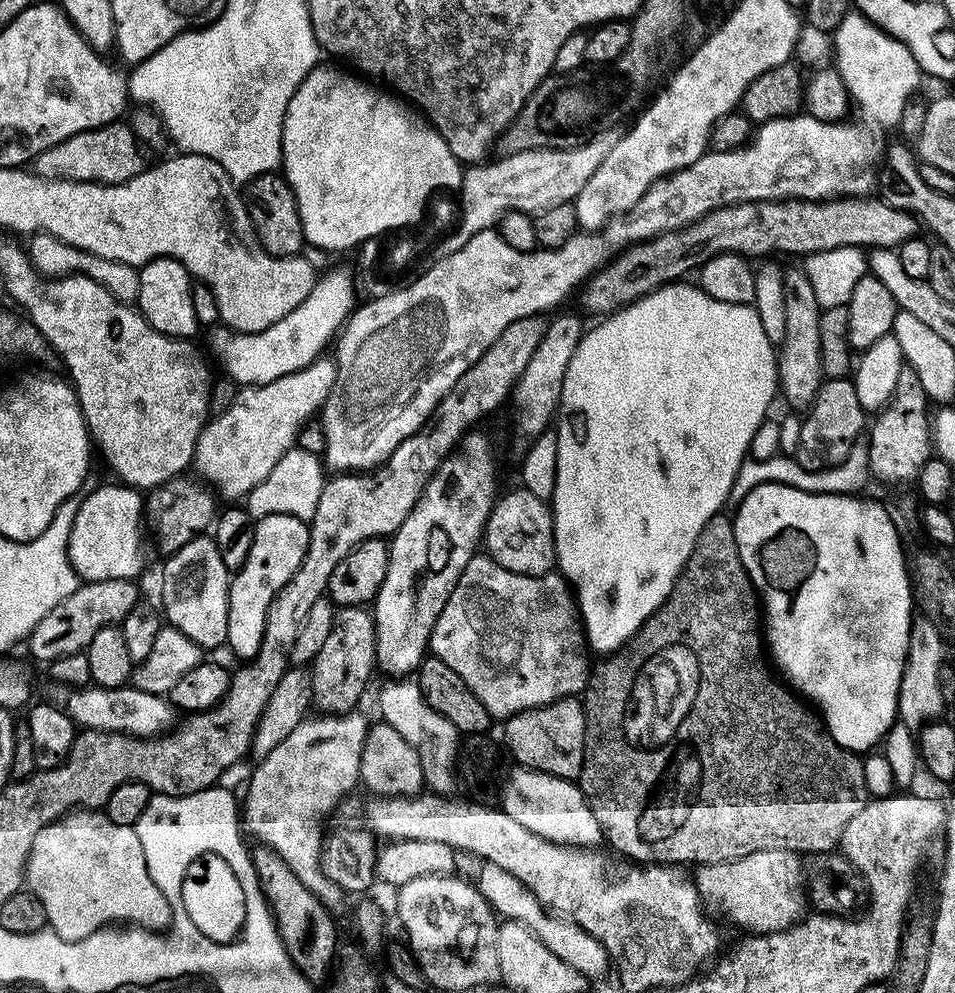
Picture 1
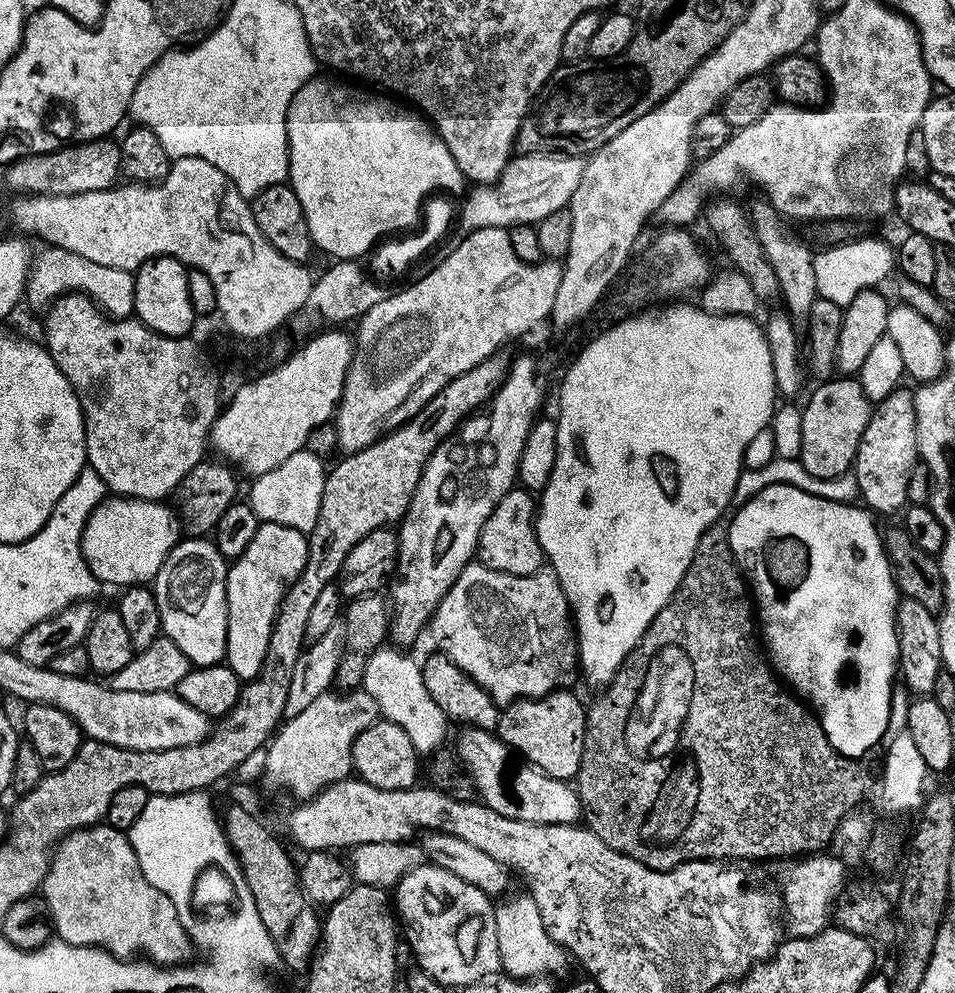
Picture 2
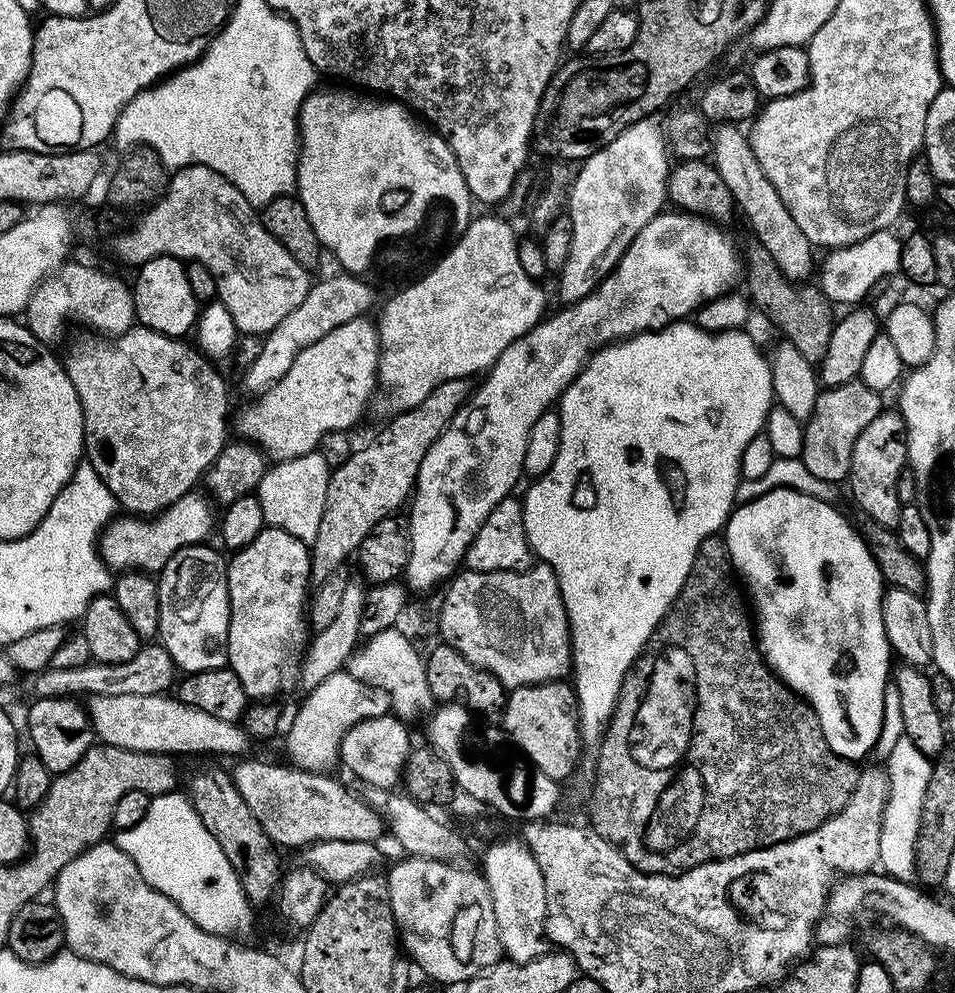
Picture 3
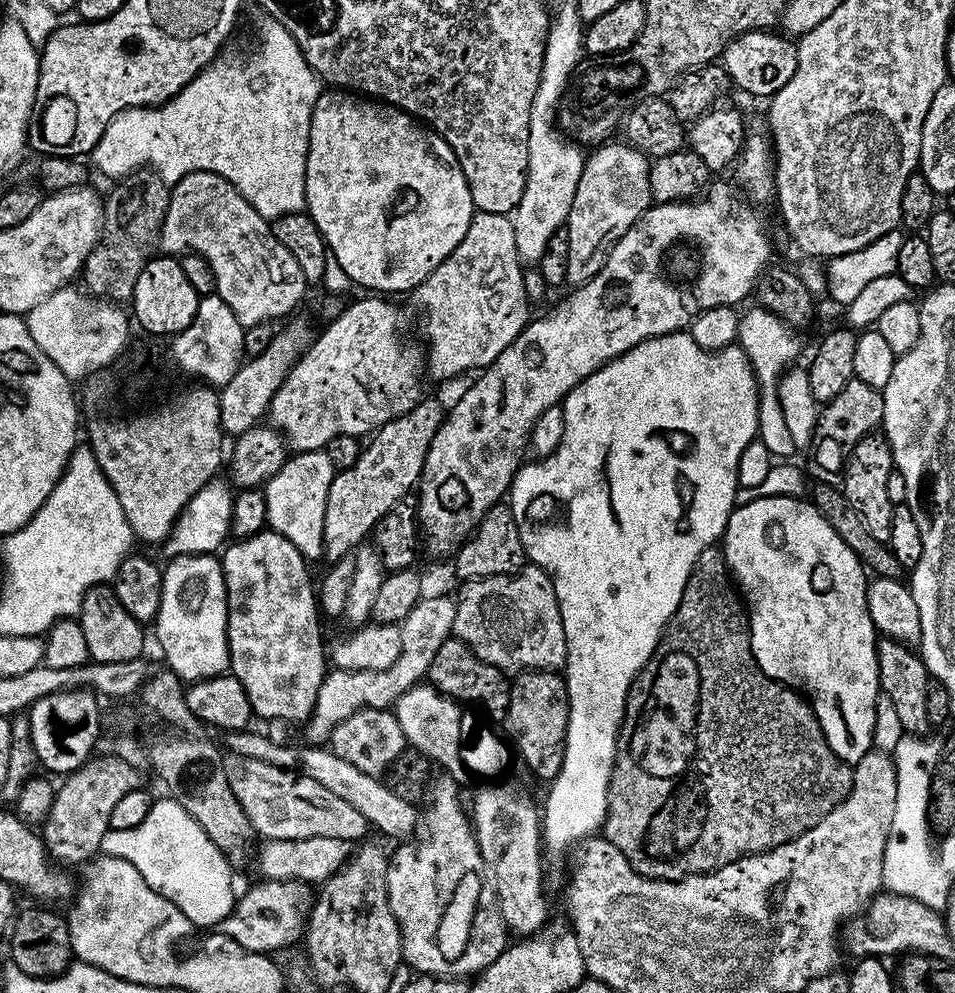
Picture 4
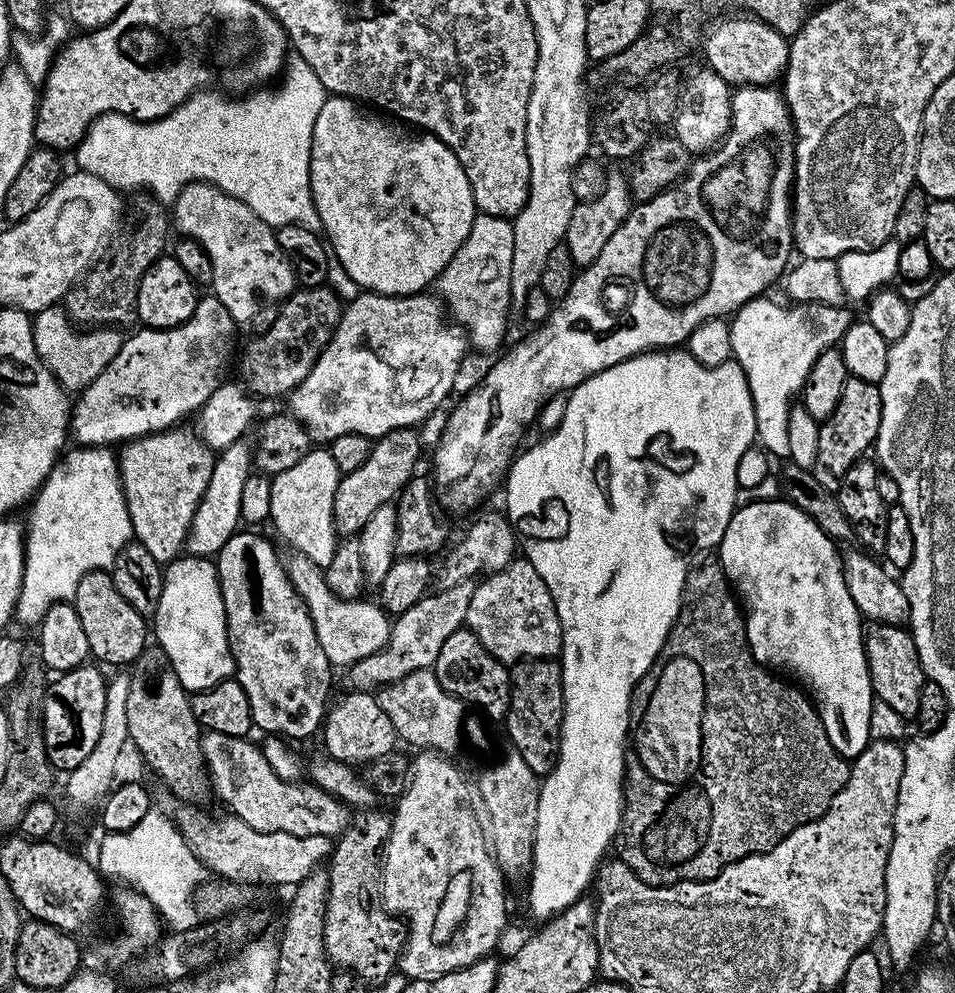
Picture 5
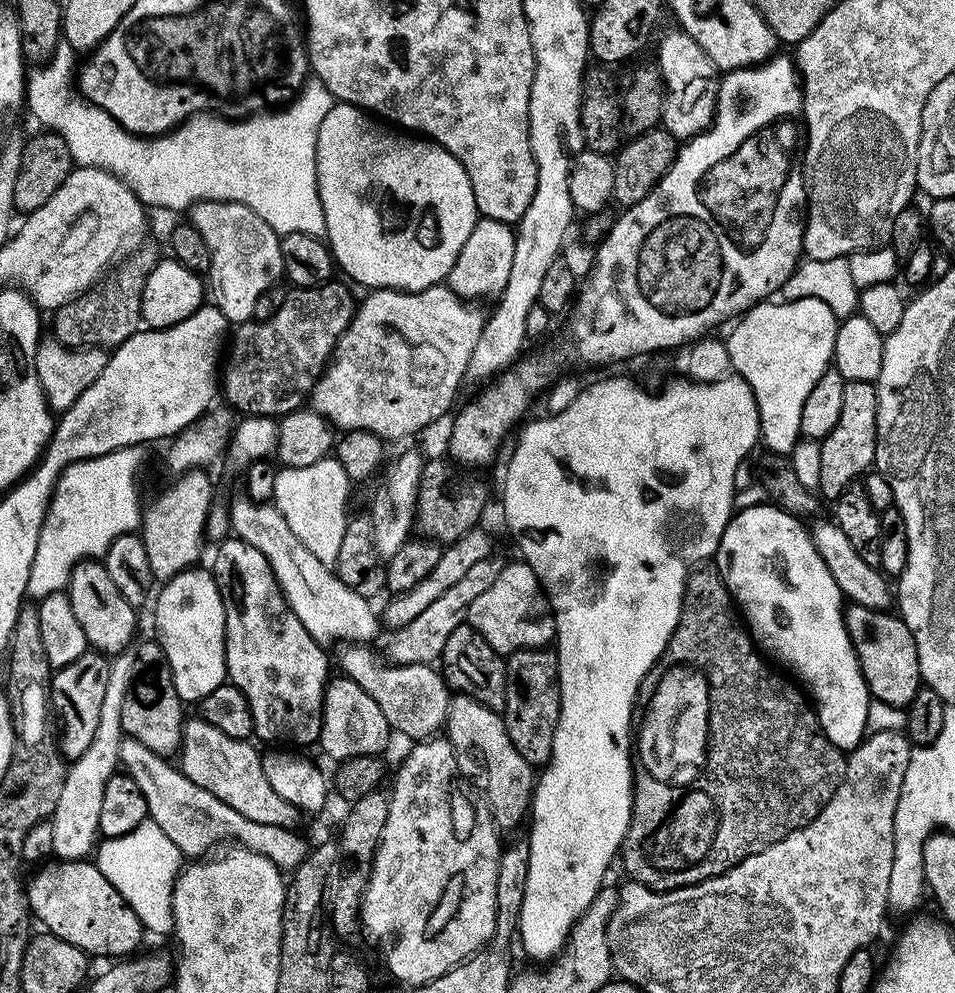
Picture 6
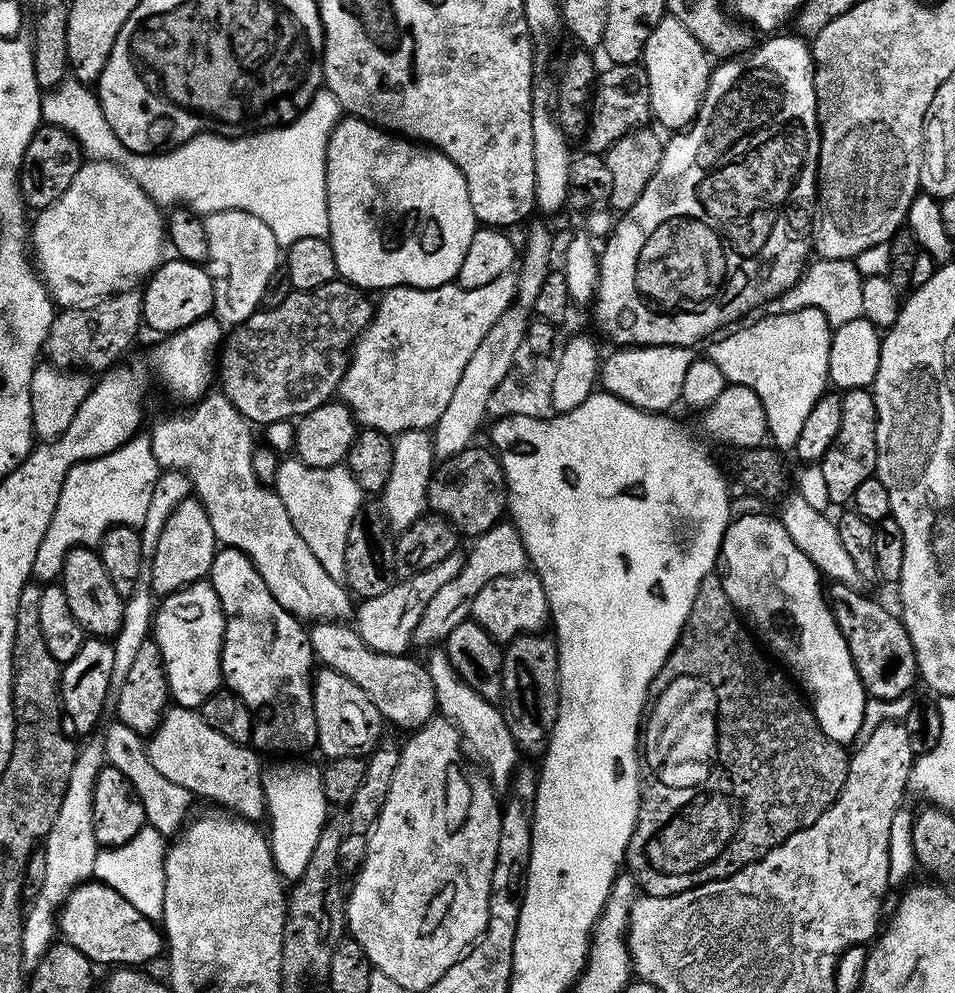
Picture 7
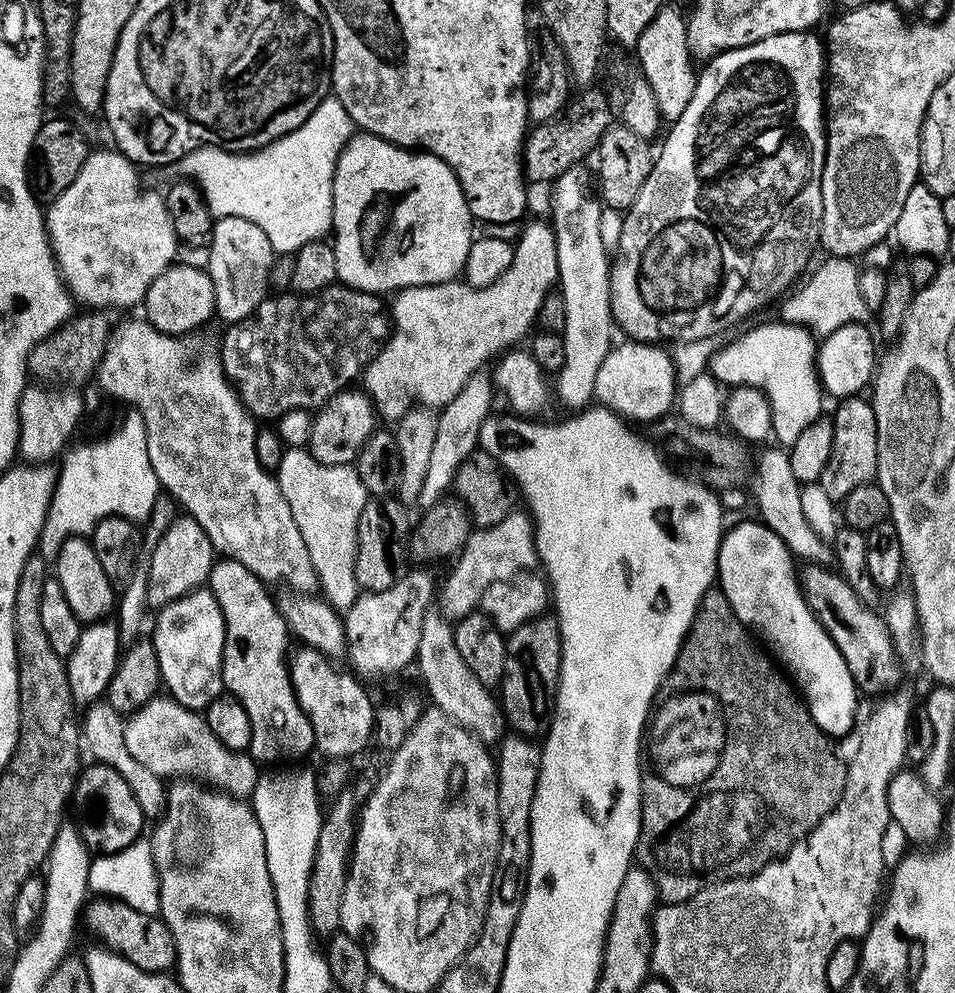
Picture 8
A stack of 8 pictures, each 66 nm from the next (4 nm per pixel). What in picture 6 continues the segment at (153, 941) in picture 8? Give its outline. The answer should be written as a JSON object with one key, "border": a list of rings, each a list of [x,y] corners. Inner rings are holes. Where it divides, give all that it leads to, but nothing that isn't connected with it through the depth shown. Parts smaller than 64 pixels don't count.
{"border":[[[88,858],[61,859],[59,862],[45,863],[33,872],[36,873],[32,881],[26,884],[26,899],[31,915],[35,919],[37,916],[49,933],[68,942],[70,946],[78,947],[92,958],[128,958],[137,951],[135,948],[146,935],[144,921],[138,918],[138,914],[134,914],[122,894],[110,886],[106,874],[102,874],[95,862]]]}

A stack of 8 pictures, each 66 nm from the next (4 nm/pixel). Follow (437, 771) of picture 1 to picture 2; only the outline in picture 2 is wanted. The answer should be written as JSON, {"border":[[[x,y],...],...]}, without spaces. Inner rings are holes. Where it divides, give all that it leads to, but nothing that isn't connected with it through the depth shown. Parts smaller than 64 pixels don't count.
{"border":[[[381,646],[373,651],[364,667],[361,687],[377,702],[381,717],[406,730],[419,755],[430,756],[445,745],[446,728],[450,722],[427,693],[419,661],[402,652],[405,651],[394,646]]]}

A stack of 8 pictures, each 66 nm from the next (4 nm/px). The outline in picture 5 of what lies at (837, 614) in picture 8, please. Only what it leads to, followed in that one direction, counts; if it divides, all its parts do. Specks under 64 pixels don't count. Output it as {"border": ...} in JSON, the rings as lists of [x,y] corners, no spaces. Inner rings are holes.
{"border":[[[869,623],[864,629],[864,653],[875,699],[900,716],[916,717],[918,694],[922,694],[926,677],[911,631],[899,624]]]}

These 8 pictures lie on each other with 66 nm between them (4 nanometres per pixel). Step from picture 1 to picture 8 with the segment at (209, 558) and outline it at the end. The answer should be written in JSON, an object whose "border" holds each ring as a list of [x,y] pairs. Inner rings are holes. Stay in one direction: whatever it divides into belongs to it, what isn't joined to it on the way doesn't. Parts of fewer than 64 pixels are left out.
{"border":[[[207,587],[187,592],[155,613],[156,629],[150,633],[158,654],[160,678],[167,695],[193,710],[207,708],[224,687],[224,619],[222,610]]]}

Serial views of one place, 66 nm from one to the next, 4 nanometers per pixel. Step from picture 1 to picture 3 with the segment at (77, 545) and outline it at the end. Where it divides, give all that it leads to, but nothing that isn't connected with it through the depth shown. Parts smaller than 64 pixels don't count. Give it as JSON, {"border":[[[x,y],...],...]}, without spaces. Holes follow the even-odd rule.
{"border":[[[188,492],[153,518],[120,516],[113,519],[101,535],[98,546],[104,563],[120,572],[136,569],[158,574],[177,550],[186,545],[205,543],[211,530],[213,533],[215,529],[216,514],[212,512],[213,505],[198,493]]]}

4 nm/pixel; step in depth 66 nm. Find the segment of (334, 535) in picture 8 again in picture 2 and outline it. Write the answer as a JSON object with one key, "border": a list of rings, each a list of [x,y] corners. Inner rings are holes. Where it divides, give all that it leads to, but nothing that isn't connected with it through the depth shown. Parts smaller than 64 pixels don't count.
{"border":[[[305,450],[298,454],[290,454],[290,458],[282,462],[282,466],[274,466],[274,470],[266,470],[266,474],[251,481],[252,489],[246,496],[246,503],[265,524],[281,524],[305,534],[310,533],[318,522],[325,475],[325,461],[313,452]]]}

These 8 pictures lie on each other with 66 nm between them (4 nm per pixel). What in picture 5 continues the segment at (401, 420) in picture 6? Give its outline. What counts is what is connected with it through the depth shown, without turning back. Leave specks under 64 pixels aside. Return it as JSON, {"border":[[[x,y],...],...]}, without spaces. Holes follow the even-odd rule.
{"border":[[[367,290],[361,291],[359,294],[361,296],[353,298],[352,305],[349,306],[348,304],[343,309],[343,316],[328,344],[321,349],[320,356],[314,362],[305,380],[292,391],[286,400],[286,403],[292,407],[289,408],[291,415],[295,416],[304,425],[304,429],[316,442],[331,442],[334,438],[342,438],[342,434],[362,434],[369,438],[379,438],[399,428],[416,428],[420,426],[420,423],[451,394],[452,387],[456,384],[456,375],[460,372],[460,363],[464,360],[464,351],[469,351],[470,348],[465,333],[457,330],[446,319],[446,308],[439,295],[381,296],[378,292]]]}

